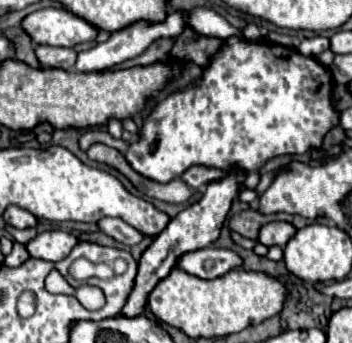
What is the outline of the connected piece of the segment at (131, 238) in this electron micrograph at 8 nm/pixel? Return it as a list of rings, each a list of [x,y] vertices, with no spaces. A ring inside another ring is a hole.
[[[102,218],[98,224],[100,224],[100,230],[102,230],[104,234],[108,234],[108,236],[112,236],[114,240],[118,240],[118,242],[122,242],[122,244],[128,244],[128,246],[140,244],[142,238],[144,238],[136,228],[132,228],[130,224],[126,224],[126,222],[120,220],[120,218]]]

